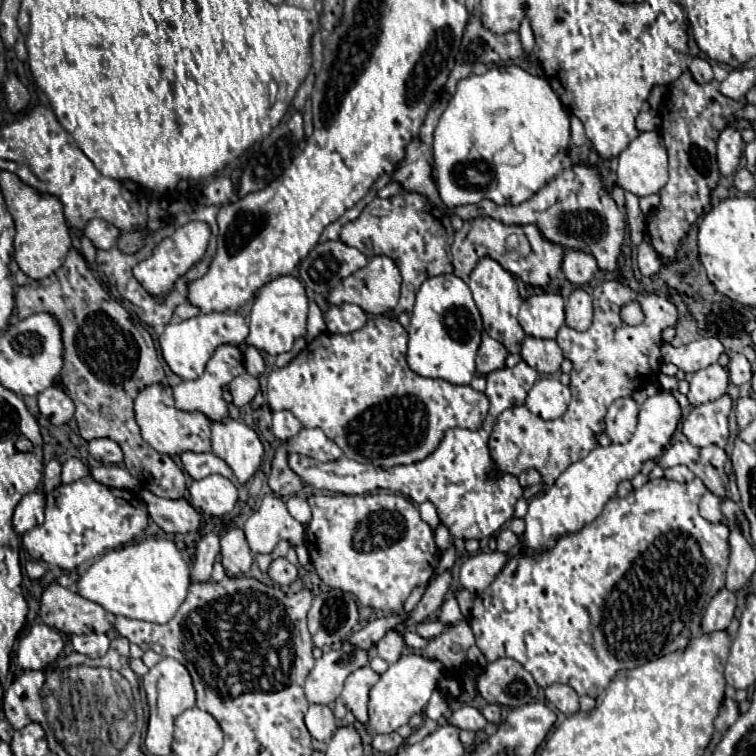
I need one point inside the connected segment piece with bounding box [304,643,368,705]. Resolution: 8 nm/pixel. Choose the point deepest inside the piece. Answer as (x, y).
(325, 683)

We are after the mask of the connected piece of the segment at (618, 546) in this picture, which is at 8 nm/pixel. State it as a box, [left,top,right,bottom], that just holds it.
[468,477,730,699]

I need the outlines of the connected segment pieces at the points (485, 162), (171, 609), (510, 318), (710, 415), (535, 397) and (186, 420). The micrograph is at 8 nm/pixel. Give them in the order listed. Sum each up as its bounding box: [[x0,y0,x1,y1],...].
[[434,65,570,207],[78,539,190,623],[468,257,524,355],[684,393,734,447],[526,379,570,421],[134,385,212,455]]

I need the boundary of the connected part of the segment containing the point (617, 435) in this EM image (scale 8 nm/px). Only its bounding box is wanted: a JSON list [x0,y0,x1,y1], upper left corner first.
[606,397,638,443]

